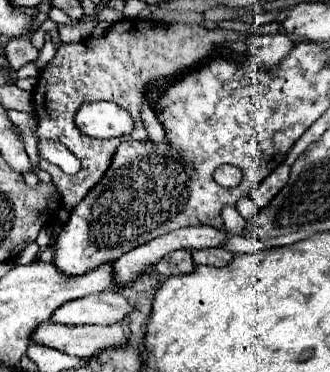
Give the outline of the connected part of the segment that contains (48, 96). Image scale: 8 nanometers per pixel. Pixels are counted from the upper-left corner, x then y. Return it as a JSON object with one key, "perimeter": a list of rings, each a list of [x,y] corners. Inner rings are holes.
{"perimeter":[[[125,18],[113,24],[105,36],[89,36],[77,44],[61,44],[53,60],[39,74],[39,82],[33,90],[33,104],[37,118],[35,138],[57,140],[81,160],[81,170],[77,174],[65,174],[59,166],[39,158],[39,168],[51,174],[65,210],[73,210],[103,178],[111,166],[117,146],[121,144],[121,138],[95,140],[81,134],[81,130],[75,126],[75,114],[83,102],[117,102],[135,120],[135,130],[129,134],[129,138],[145,142],[149,140],[149,134],[141,120],[141,106],[147,100],[147,86],[161,78],[171,80],[173,76],[183,76],[185,72],[191,72],[209,60],[217,48],[229,48],[227,42],[247,42],[247,38],[249,34],[235,30],[205,30],[201,24],[159,24],[153,20]]]}

